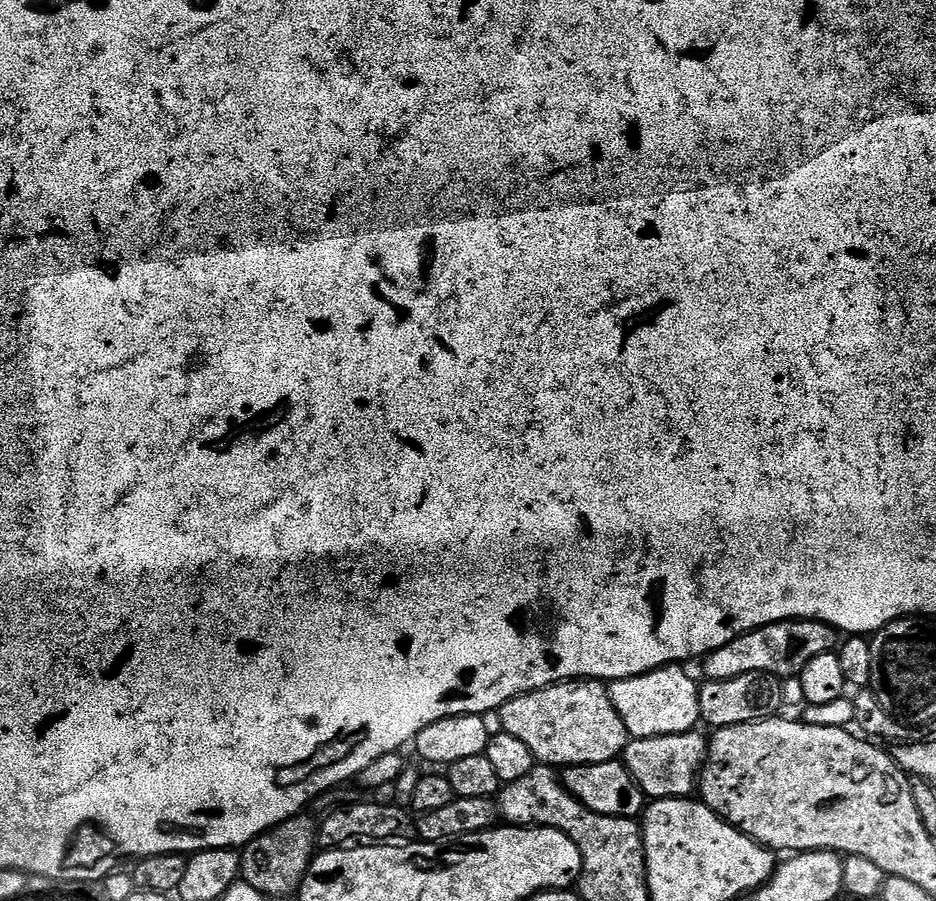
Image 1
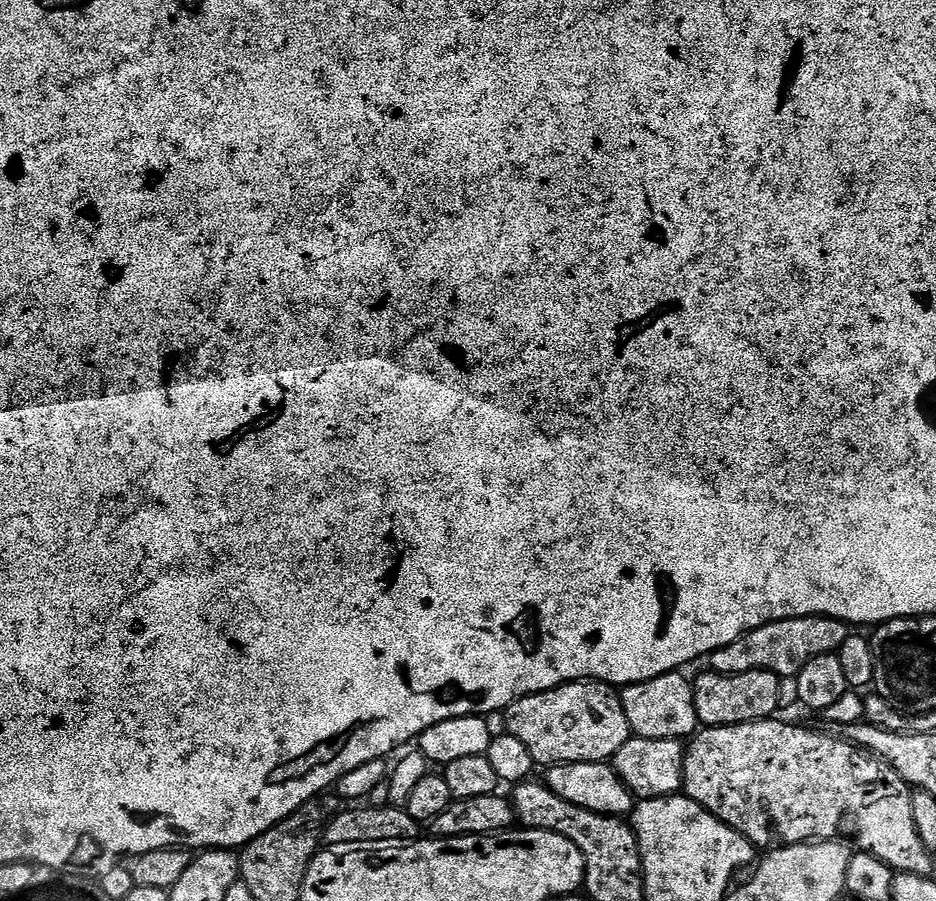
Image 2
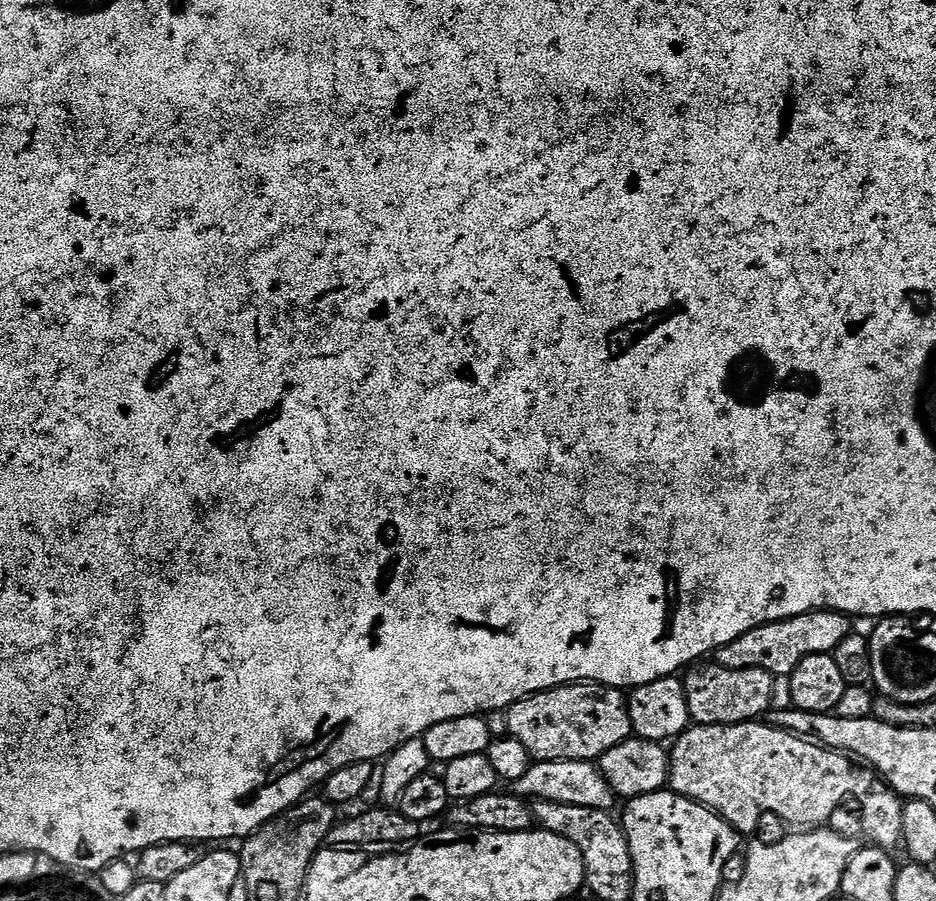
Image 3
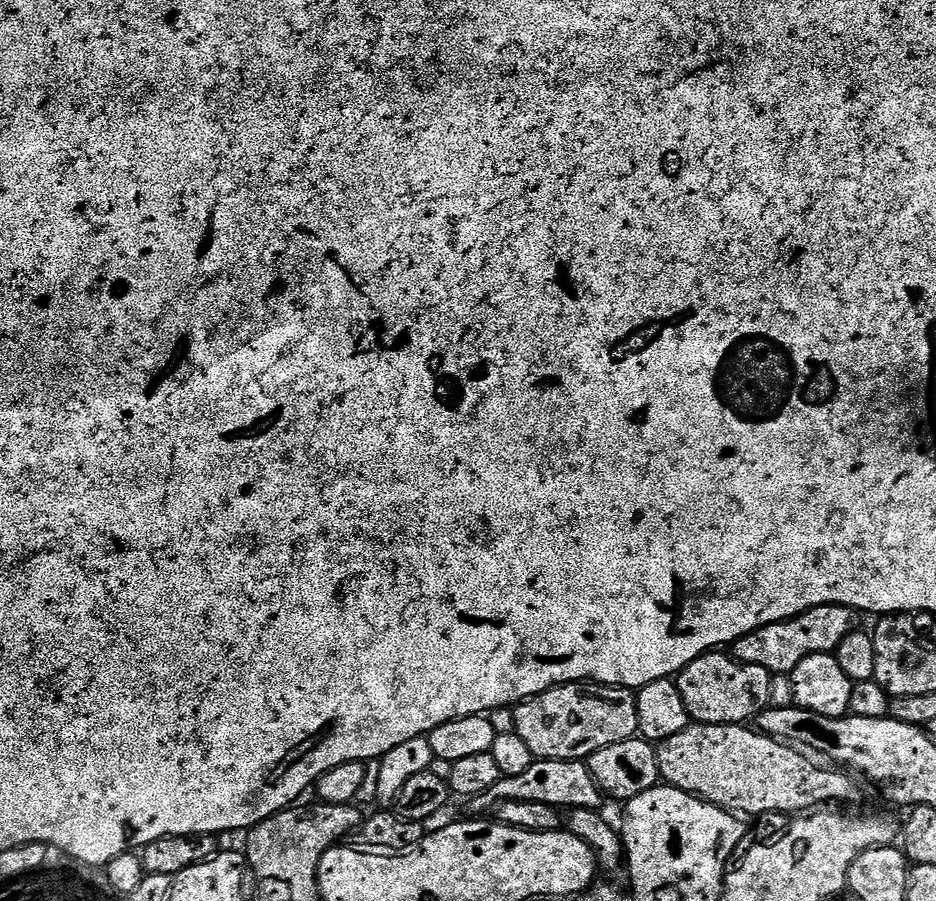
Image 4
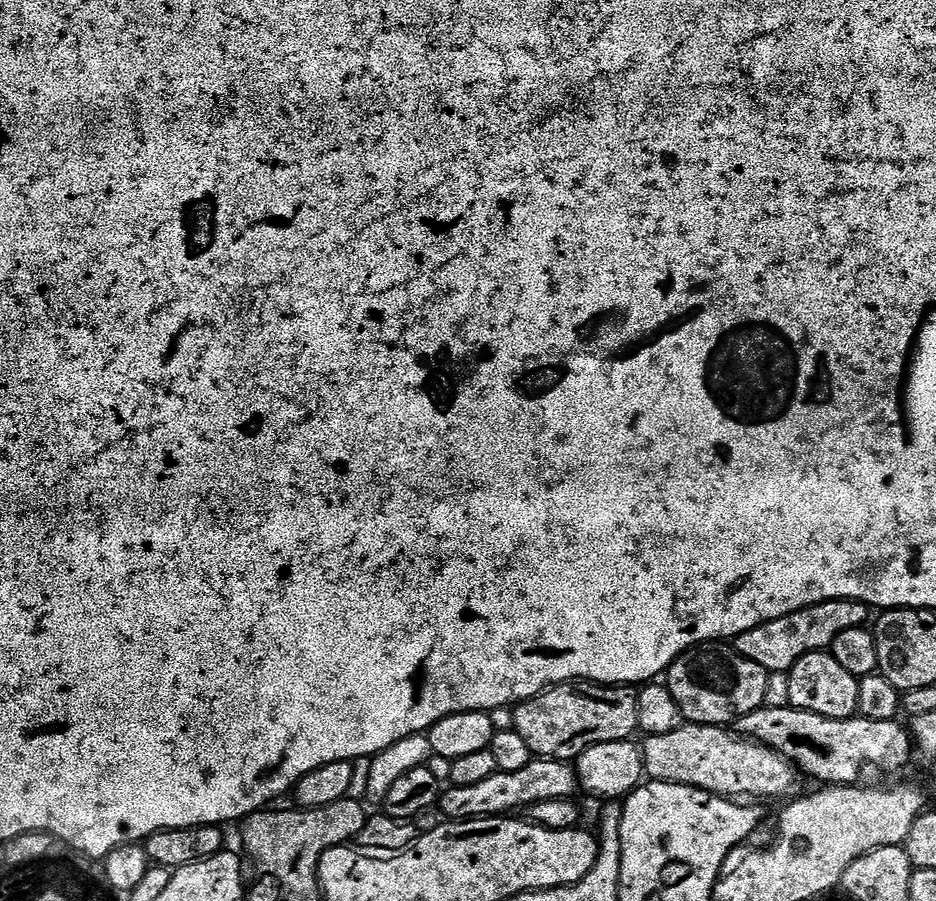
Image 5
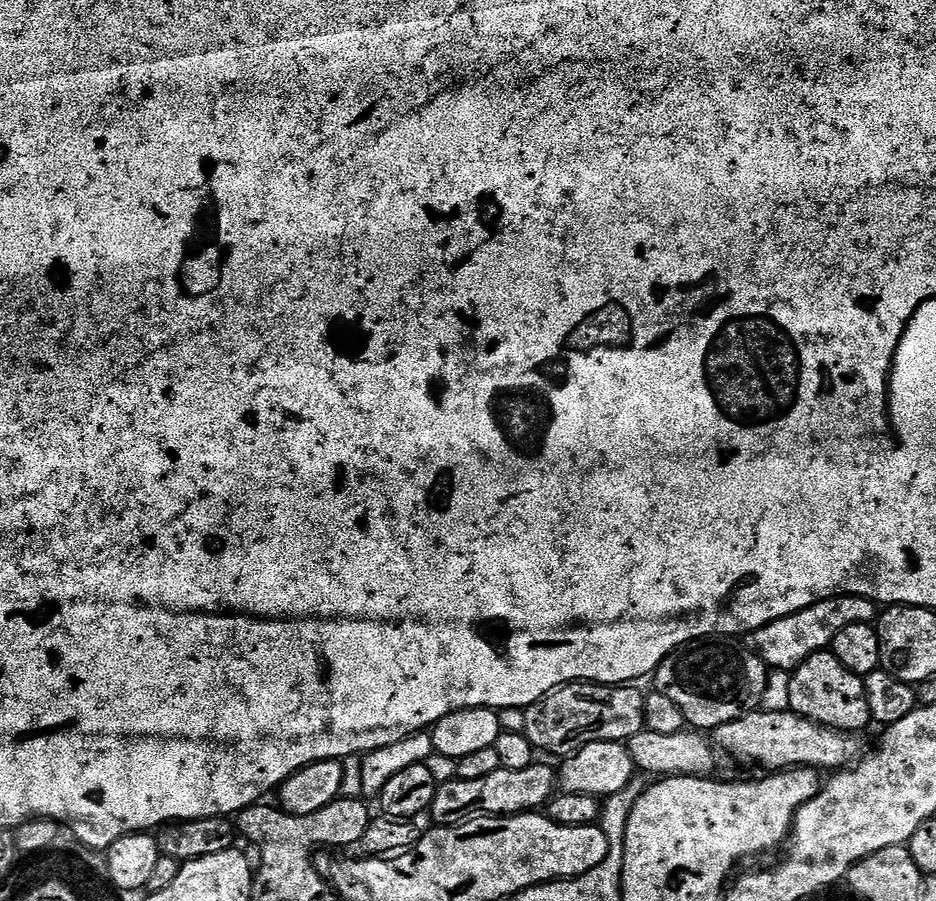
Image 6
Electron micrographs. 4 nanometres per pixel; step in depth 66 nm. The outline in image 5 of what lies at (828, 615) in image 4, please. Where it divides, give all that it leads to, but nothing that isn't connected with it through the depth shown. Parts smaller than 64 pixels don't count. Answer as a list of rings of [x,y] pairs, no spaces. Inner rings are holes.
[[[827,600],[809,608],[786,614],[782,618],[767,620],[765,624],[754,626],[754,630],[746,630],[735,637],[734,647],[738,654],[750,658],[750,662],[758,662],[768,673],[787,672],[794,662],[811,652],[831,649],[834,638],[842,634],[842,630],[859,628],[867,625],[869,605],[859,604],[856,600]]]

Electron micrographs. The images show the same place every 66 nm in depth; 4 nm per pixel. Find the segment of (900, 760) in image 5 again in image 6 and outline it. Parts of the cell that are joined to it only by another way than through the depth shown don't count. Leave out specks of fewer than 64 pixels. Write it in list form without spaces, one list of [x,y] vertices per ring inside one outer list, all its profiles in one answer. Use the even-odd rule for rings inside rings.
[[[748,710],[714,730],[714,744],[721,753],[740,764],[757,764],[760,770],[786,768],[815,768],[840,770],[857,759],[855,735],[839,732],[837,728],[824,728],[802,718],[797,712],[766,712]]]

